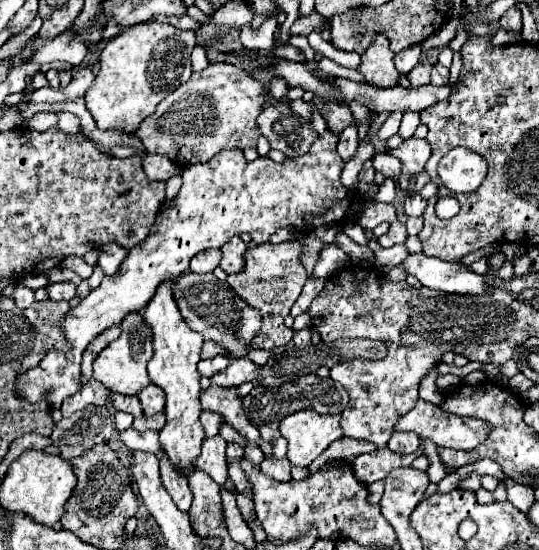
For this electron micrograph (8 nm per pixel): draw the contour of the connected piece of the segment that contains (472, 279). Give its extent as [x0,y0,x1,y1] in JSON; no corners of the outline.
[400,254,488,294]

